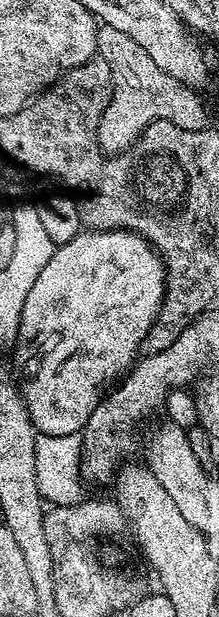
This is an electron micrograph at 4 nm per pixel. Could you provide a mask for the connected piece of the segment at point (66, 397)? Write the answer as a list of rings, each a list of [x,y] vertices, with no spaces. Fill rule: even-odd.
[[[85,230],[76,235],[74,241],[61,243],[53,250],[50,261],[46,261],[46,269],[42,269],[42,273],[38,273],[38,281],[34,281],[34,286],[30,288],[30,293],[26,296],[26,305],[22,309],[22,321],[20,322],[20,335],[24,337],[32,335],[25,341],[24,348],[20,351],[21,357],[24,358],[20,363],[20,375],[24,378],[22,392],[25,404],[28,406],[29,417],[32,419],[35,430],[41,436],[59,437],[83,432],[90,413],[94,413],[94,409],[100,404],[102,392],[105,390],[105,388],[103,389],[104,382],[112,378],[115,380],[121,373],[127,372],[137,358],[143,341],[152,328],[152,322],[160,314],[160,307],[164,304],[165,278],[164,260],[156,254],[155,247],[147,239],[141,235],[134,235],[131,231]]]

